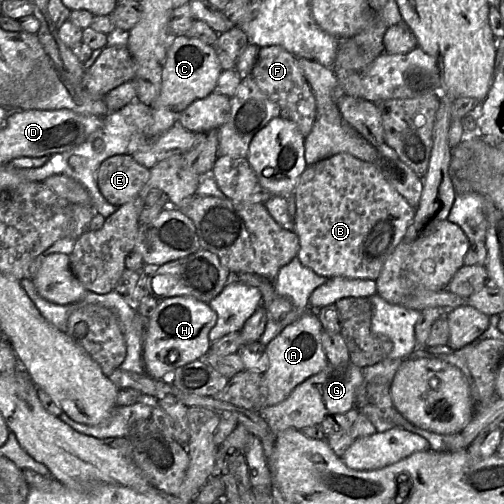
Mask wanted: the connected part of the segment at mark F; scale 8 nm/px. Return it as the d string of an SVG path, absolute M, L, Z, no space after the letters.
M280 46L261 47L251 75L269 99L276 102L280 109L289 112L289 119L296 123L301 135L306 137L315 122L316 104L313 91L298 64L298 57Z

